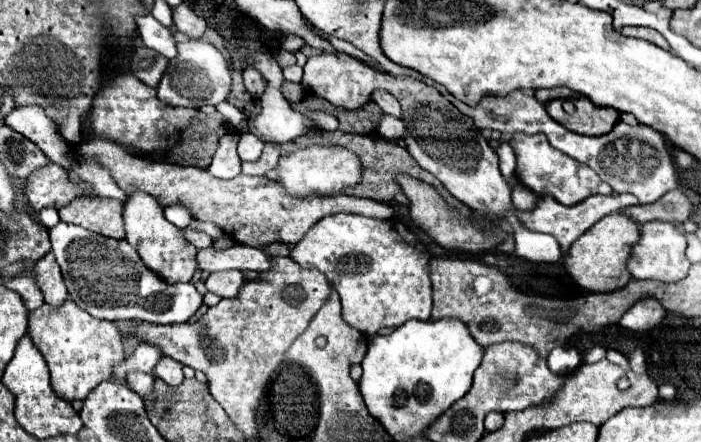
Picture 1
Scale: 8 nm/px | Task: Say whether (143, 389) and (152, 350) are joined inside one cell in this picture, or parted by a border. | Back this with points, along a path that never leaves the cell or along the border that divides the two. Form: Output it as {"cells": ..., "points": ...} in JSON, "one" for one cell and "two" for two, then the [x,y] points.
{"cells":"two","points":[[126,383],[126,377],[129,372],[139,371],[152,374]]}

